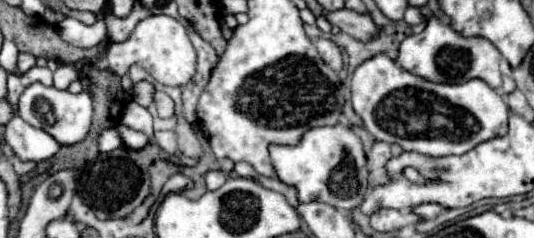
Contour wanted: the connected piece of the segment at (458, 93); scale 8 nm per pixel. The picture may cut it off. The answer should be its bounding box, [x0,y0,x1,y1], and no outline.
[351,55,507,157]

